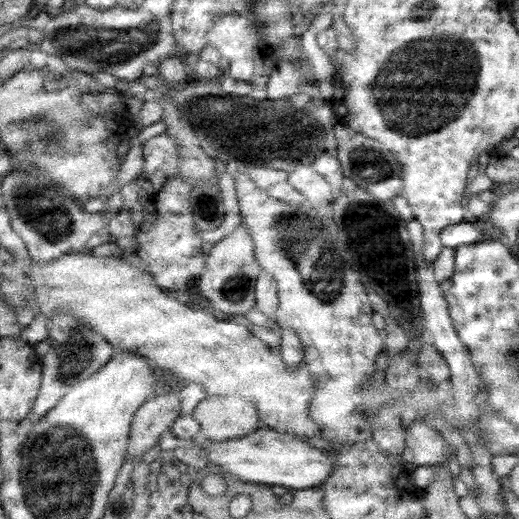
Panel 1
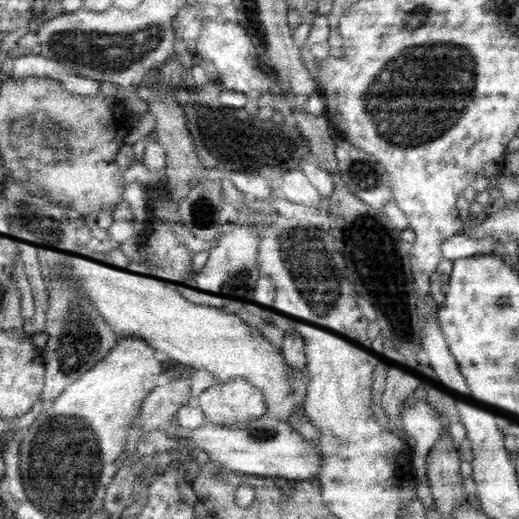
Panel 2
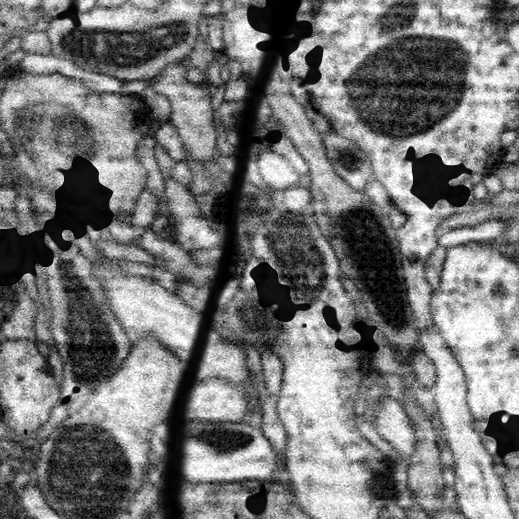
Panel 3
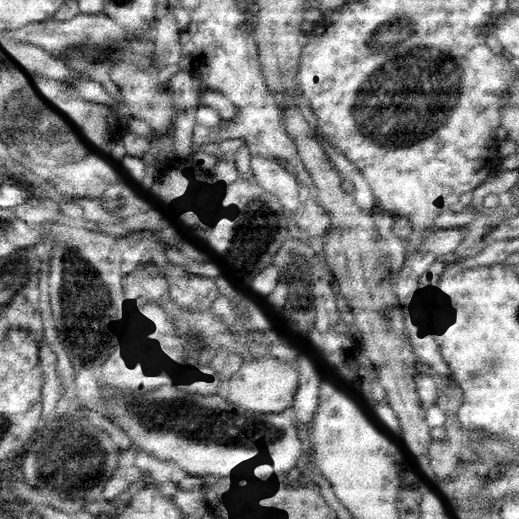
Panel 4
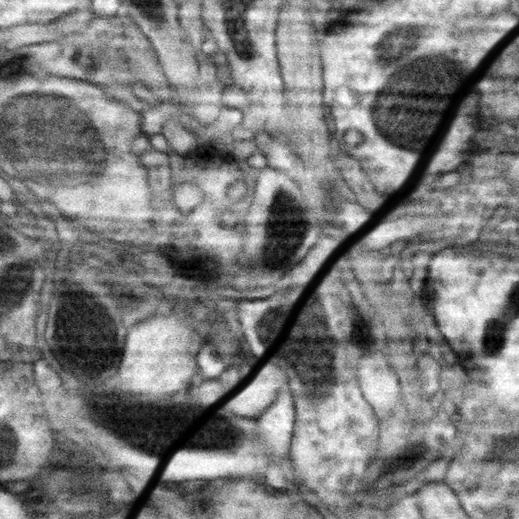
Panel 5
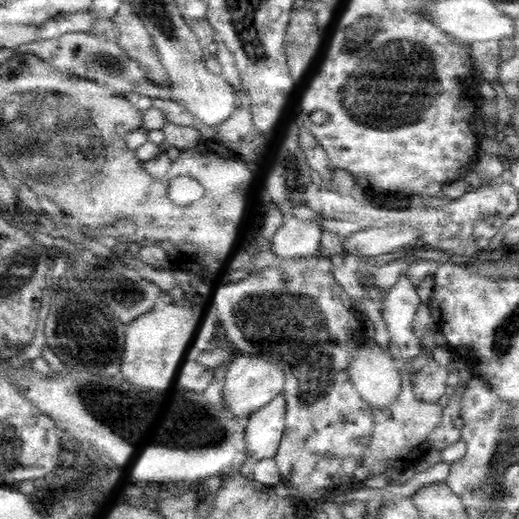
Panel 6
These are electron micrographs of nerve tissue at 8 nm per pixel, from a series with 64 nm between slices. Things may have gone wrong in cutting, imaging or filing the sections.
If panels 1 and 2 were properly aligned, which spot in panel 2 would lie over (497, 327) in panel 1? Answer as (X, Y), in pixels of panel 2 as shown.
(493, 339)

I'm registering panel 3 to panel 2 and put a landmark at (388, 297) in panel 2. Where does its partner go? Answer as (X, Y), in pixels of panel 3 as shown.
(378, 282)

